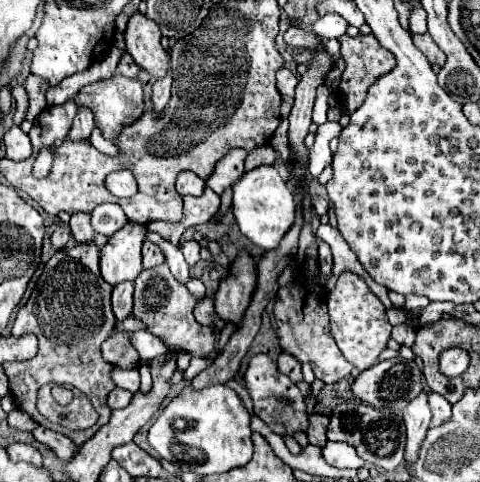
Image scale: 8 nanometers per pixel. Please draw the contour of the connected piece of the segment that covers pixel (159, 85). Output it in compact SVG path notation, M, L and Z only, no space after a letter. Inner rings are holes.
M171 71L163 77L163 79L159 79L155 85L153 85L153 105L155 105L155 111L159 113L165 105L167 105L167 101L169 101L169 97L171 97Z

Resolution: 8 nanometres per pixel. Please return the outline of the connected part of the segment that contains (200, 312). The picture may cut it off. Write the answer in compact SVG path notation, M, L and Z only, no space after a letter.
M205 297L205 299L201 299L199 303L197 303L197 307L195 307L195 319L197 319L197 323L203 323L203 325L207 325L207 327L213 327L213 319L215 319L215 309L213 309L213 301L209 299L209 297Z

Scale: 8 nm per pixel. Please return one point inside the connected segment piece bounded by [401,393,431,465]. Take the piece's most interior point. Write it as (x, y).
(416, 416)

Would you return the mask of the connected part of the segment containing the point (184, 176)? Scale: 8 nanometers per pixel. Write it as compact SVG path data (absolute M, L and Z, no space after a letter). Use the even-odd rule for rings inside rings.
M181 171L177 175L177 191L181 195L201 195L203 189L205 189L205 181L199 179L195 173Z

